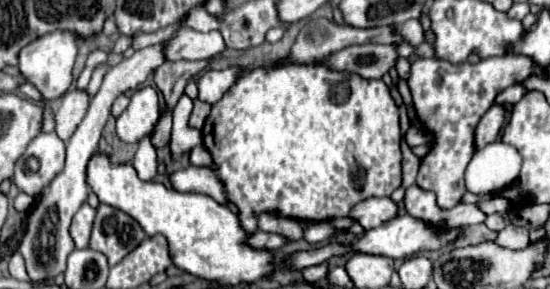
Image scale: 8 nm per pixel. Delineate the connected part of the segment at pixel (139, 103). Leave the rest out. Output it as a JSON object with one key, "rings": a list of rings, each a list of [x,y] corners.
{"rings":[[[142,87],[132,93],[130,105],[116,119],[116,133],[126,143],[138,143],[150,135],[160,117],[160,103],[154,87]]]}

